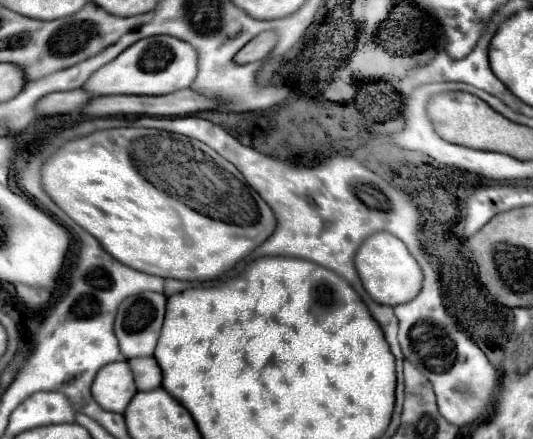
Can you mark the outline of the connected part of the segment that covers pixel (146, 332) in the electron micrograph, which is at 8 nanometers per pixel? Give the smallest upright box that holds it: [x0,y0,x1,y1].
[114,292,166,360]

